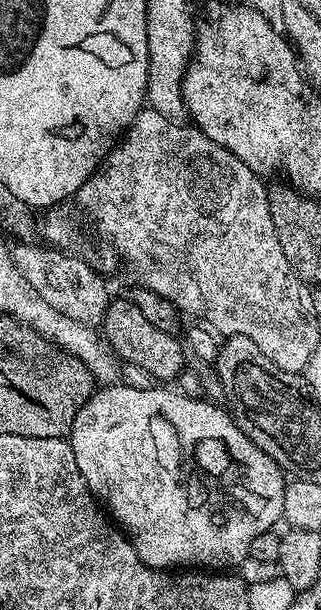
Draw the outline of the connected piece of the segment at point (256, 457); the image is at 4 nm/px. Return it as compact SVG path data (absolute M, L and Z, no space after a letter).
M128 383L98 388L91 400L79 407L79 415L75 415L73 428L67 434L69 446L75 451L75 463L79 463L79 471L93 496L123 530L135 547L139 559L152 569L173 571L178 567L196 567L201 571L229 571L232 570L232 565L233 568L239 567L243 559L249 557L255 535L263 535L263 531L274 528L278 524L276 521L282 520L286 474L239 428L237 422L220 404L209 399L191 399L178 393L173 387L153 388L157 389L136 389Z

